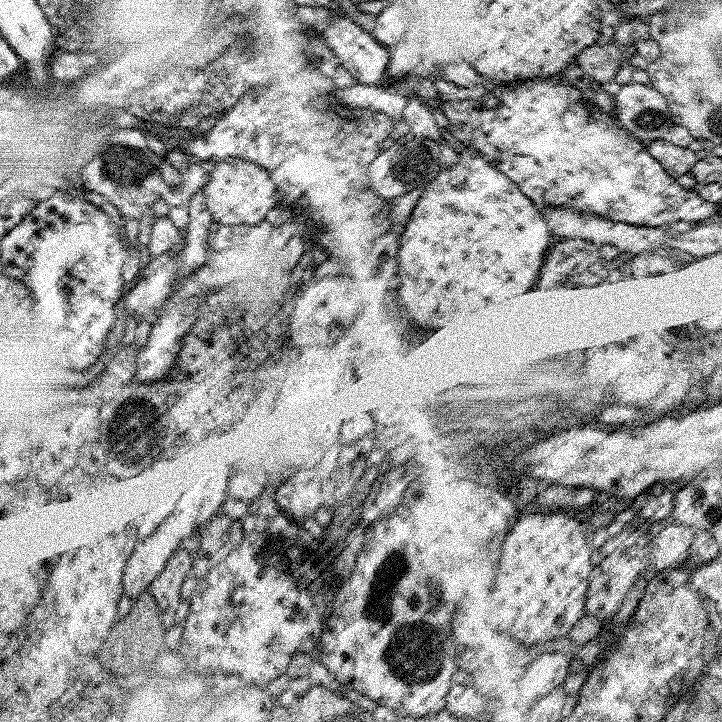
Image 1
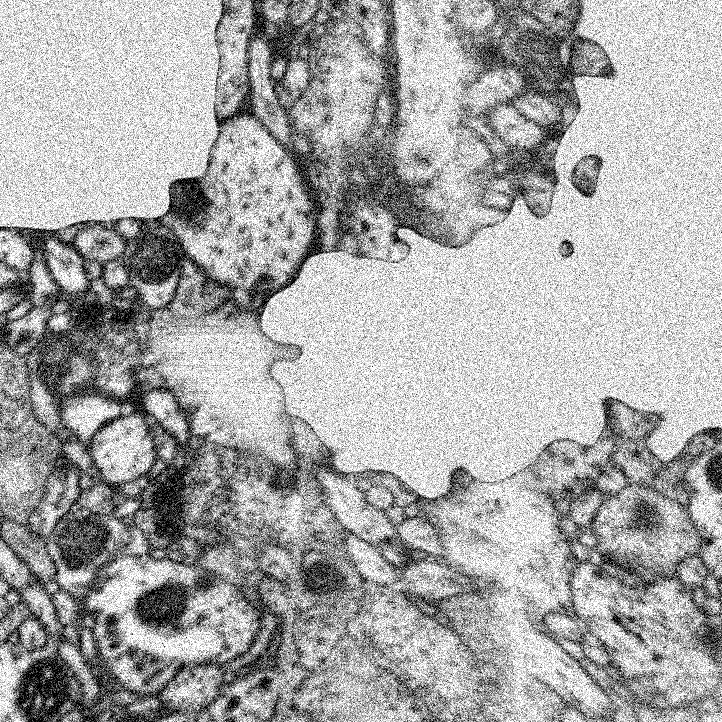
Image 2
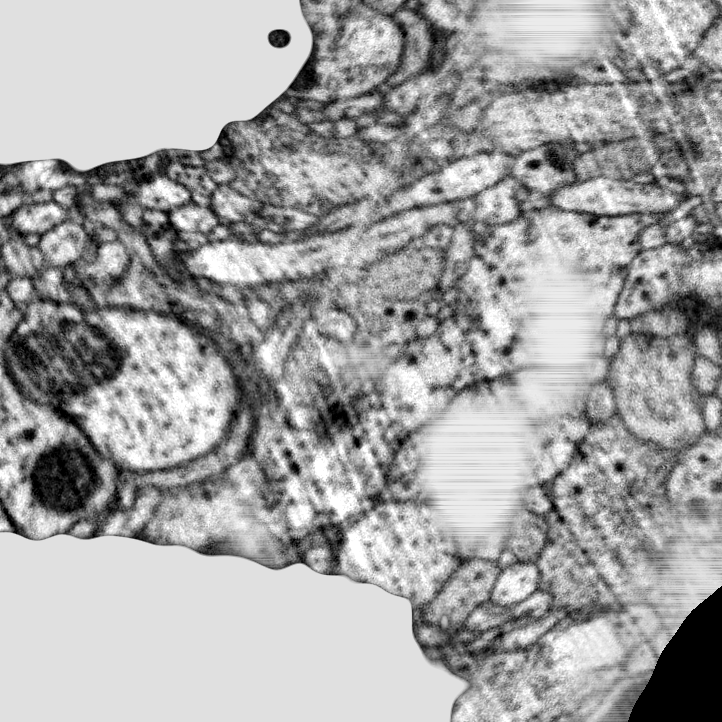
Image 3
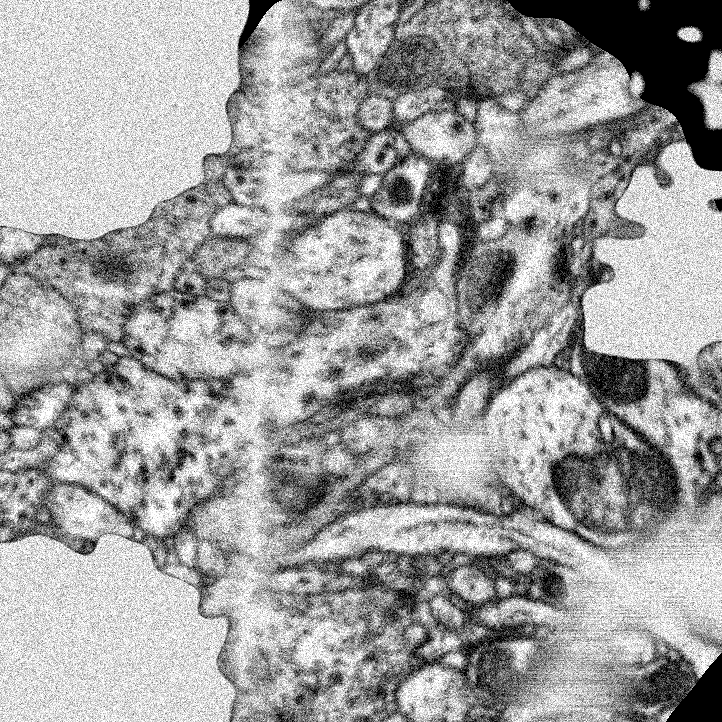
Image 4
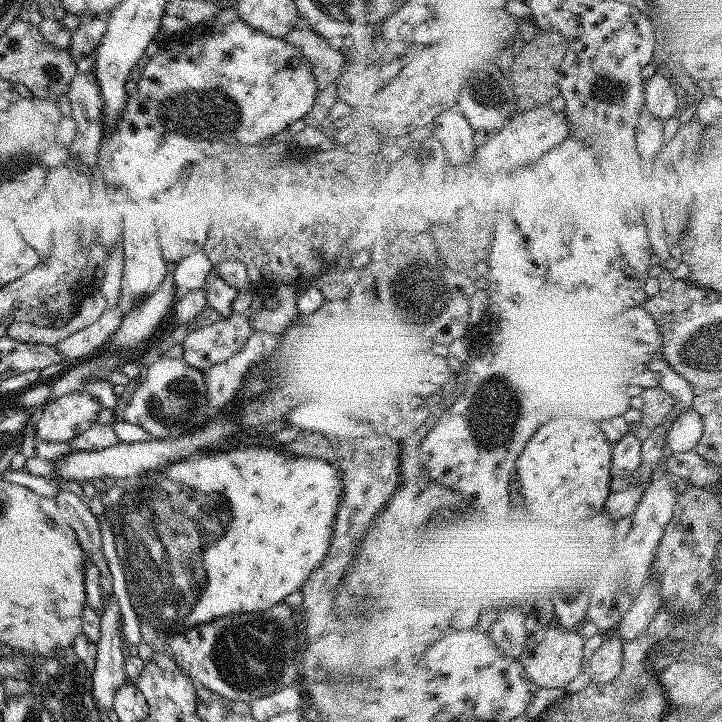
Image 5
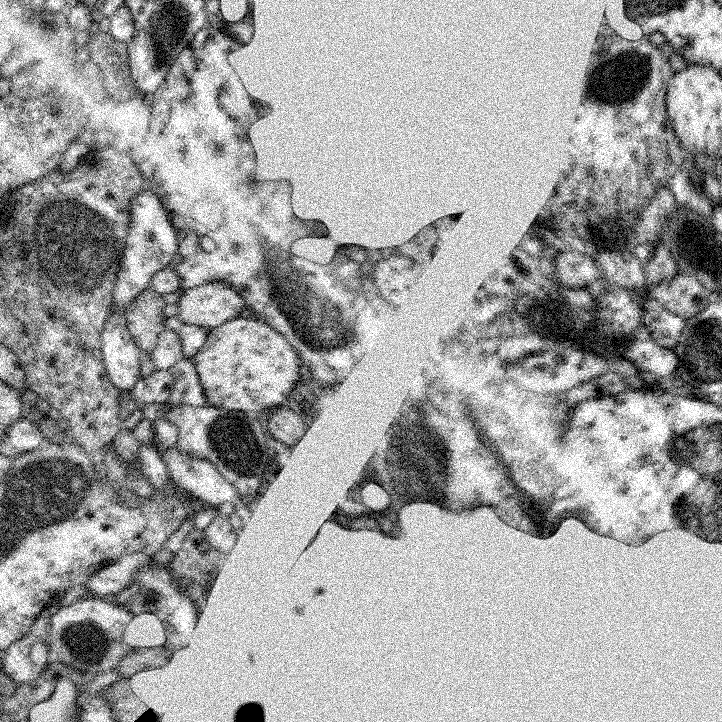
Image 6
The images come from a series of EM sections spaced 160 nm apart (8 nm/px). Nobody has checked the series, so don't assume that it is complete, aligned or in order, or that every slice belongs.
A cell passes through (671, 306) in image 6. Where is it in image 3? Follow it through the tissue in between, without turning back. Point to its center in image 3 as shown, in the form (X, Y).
(196, 217)

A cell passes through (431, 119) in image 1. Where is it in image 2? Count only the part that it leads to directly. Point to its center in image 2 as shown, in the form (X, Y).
(100, 243)

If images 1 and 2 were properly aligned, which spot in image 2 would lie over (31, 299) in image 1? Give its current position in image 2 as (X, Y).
(196, 651)

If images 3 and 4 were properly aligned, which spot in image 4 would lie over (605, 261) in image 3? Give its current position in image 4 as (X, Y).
(85, 433)

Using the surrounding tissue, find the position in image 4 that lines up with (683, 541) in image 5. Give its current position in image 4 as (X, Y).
(300, 141)

